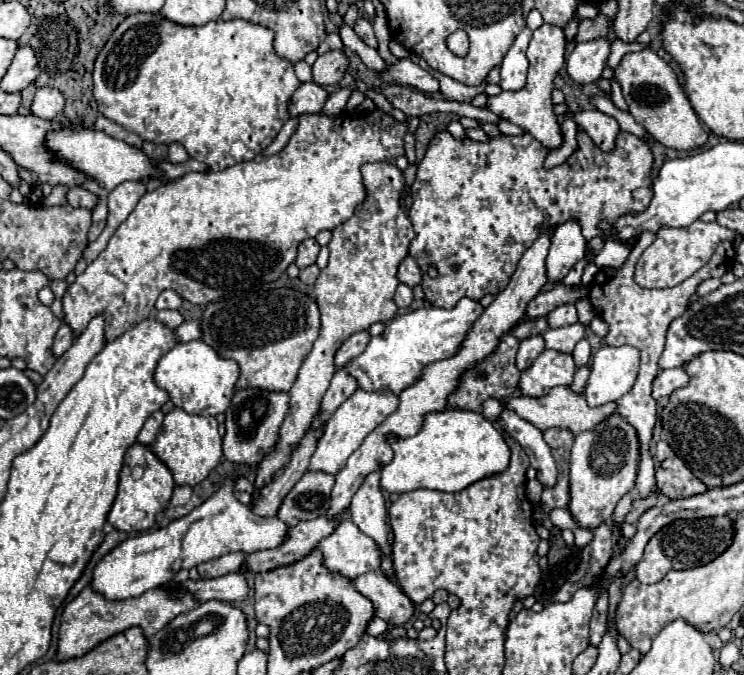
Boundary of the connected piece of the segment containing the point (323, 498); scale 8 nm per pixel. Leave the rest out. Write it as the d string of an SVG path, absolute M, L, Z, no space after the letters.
M308 471L284 497L276 517L288 527L294 527L304 519L316 519L324 515L324 511L328 511L332 485L332 475L324 471Z

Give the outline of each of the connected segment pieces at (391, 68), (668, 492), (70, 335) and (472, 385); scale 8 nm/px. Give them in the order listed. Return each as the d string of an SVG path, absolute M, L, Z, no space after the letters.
M408 57L398 59L398 63L388 65L378 75L386 83L410 85L410 87L414 87L418 91L424 91L424 93L436 93L438 91L438 81L428 71L424 71L420 65L412 63Z
M670 457L662 461L656 469L656 485L658 491L670 499L692 497L696 493L704 493L706 485L692 475L692 471L678 457Z
M62 323L62 325L60 325L60 329L58 329L58 333L56 333L54 345L52 345L54 355L56 355L56 357L60 357L60 355L62 355L62 353L72 345L72 341L74 341L74 331L72 331L66 323Z
M512 333L502 335L500 341L498 341L498 347L488 357L484 357L482 361L478 361L476 365L472 365L470 369L466 369L460 375L456 391L448 395L448 407L460 407L460 409L470 409L470 411L480 411L482 403L488 397L504 399L504 397L512 395L518 389L518 381L520 381L520 371L516 367L518 345L520 345L520 341Z

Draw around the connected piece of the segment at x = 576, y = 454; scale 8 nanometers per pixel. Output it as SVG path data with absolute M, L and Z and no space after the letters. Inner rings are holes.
M614 411L612 417L600 421L592 431L584 431L576 437L570 455L570 513L578 519L580 527L596 527L596 523L610 523L616 503L634 487L636 471L640 463L640 445L636 429Z

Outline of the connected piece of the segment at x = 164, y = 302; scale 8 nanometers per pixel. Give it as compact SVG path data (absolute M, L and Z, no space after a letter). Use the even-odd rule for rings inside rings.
M168 289L168 291L162 291L158 301L156 301L156 309L162 311L162 309L180 309L182 305L182 297L174 291L174 289Z

